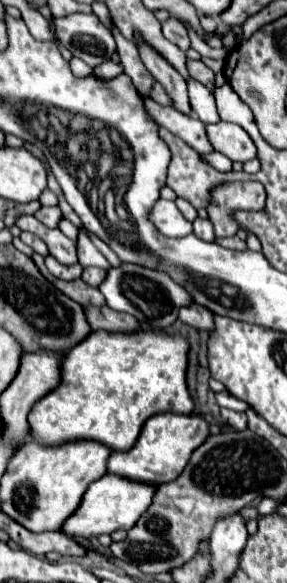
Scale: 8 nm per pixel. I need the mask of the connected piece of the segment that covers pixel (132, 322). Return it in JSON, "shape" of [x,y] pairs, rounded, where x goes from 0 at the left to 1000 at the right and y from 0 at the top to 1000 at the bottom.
{"shape":[[[296,521],[296,525],[289,525],[289,535],[296,535],[296,545],[303,545],[317,566],[470,569],[470,566],[484,563],[477,549],[470,549],[456,539],[408,535],[408,532],[387,532],[387,528],[373,528],[373,525],[331,528],[331,525]]]}

